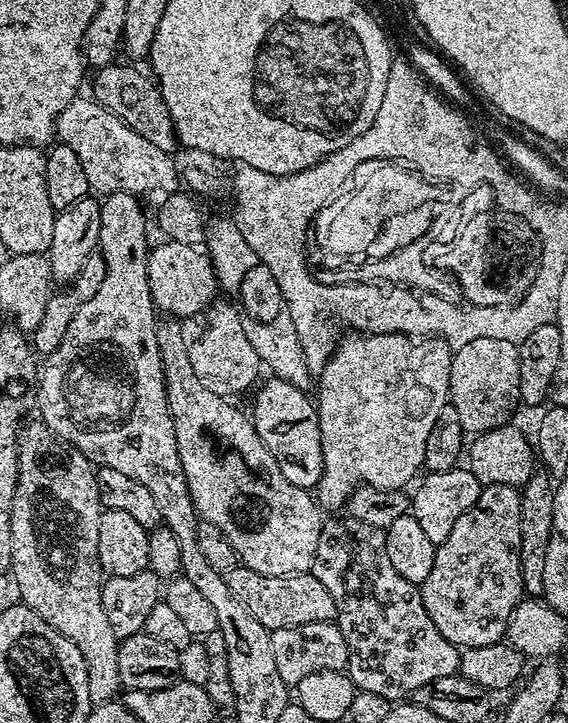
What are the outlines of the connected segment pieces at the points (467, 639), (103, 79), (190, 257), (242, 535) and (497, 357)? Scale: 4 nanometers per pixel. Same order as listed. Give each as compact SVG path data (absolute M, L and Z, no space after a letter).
M506 484L481 487L478 500L454 522L454 528L441 544L436 545L434 564L419 590L430 622L434 622L446 642L463 650L498 644L505 639L510 614L525 595L520 569L520 493L515 487Z
M120 63L107 64L105 68L99 69L95 73L94 98L102 106L106 106L112 111L115 116L122 118L128 126L138 130L138 134L142 134L142 138L146 138L146 142L154 142L154 146L158 146L158 150L163 152L175 153L176 144L178 145L176 124L162 98L159 83L151 75L143 76L138 69L127 68L126 65Z
M173 240L164 244L157 248L155 245L148 257L148 278L157 309L164 314L191 314L211 305L214 300L212 295L218 292L211 259L191 244L179 244Z
M176 318L161 319L156 325L156 334L158 336L158 350L164 363L164 382L168 389L168 411L172 414L172 425L174 426L176 445L178 446L178 458L182 462L184 480L190 486L190 498L196 507L197 517L200 520L209 520L214 526L218 526L222 530L222 534L230 542L235 559L243 567L250 570L258 570L258 574L266 574L267 576L294 576L298 572L309 571L314 562L314 550L318 550L318 534L322 523L322 509L314 499L313 493L307 488L294 486L294 482L290 482L290 478L286 478L286 474L282 474L278 462L270 454L270 450L266 450L262 438L258 438L256 428L252 424L252 417L245 409L243 412L242 409L235 408L231 404L233 402L231 399L219 396L214 390L202 386L202 382L194 374L194 366L190 366L190 362L186 358L186 346L182 346L180 320Z
M478 337L453 353L448 383L449 401L460 427L477 434L507 423L508 410L520 389L520 355L517 345L506 339Z

